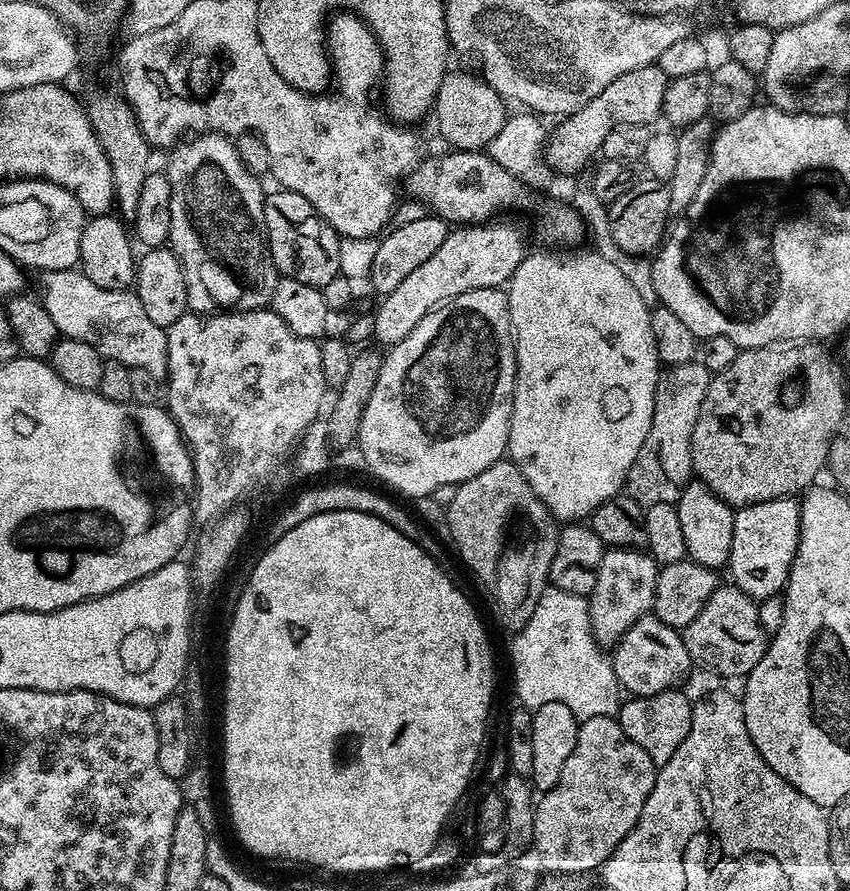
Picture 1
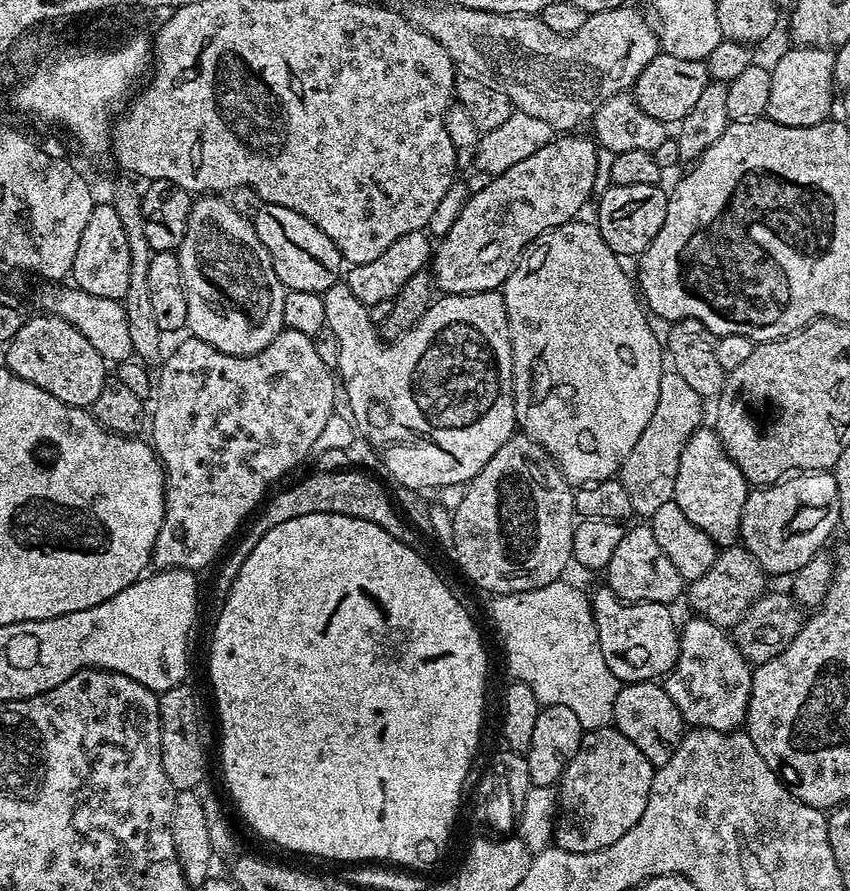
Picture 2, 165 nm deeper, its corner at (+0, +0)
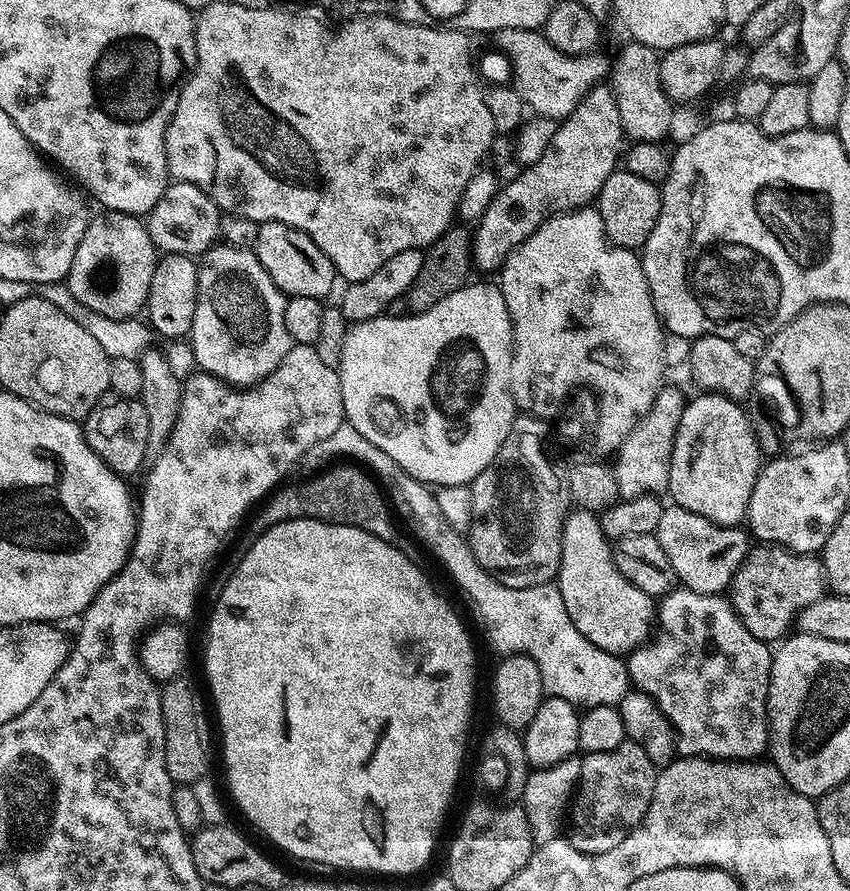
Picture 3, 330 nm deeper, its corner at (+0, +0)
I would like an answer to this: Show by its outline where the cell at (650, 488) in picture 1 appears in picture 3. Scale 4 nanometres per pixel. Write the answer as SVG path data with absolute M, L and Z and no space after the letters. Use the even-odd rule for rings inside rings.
M671 382L665 383L654 398L654 406L626 434L624 441L615 449L614 478L618 482L620 499L629 500L649 494L660 494L668 487L670 478L670 454L674 450L674 438L682 422L686 396Z

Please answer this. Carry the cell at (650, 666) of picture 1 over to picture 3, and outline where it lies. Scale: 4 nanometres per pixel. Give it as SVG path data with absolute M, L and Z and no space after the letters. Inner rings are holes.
M569 511L562 530L562 558L558 587L570 622L594 644L614 656L633 652L649 639L654 628L657 601L622 578L612 560L614 548L604 535L597 513Z

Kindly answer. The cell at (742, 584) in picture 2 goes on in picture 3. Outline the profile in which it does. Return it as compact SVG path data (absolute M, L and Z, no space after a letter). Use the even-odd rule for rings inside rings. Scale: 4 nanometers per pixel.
M778 544L756 547L749 551L744 564L736 572L730 599L746 630L750 630L754 638L779 642L789 635L788 627L791 624L793 627L800 613L826 594L824 561L819 555L789 552Z

